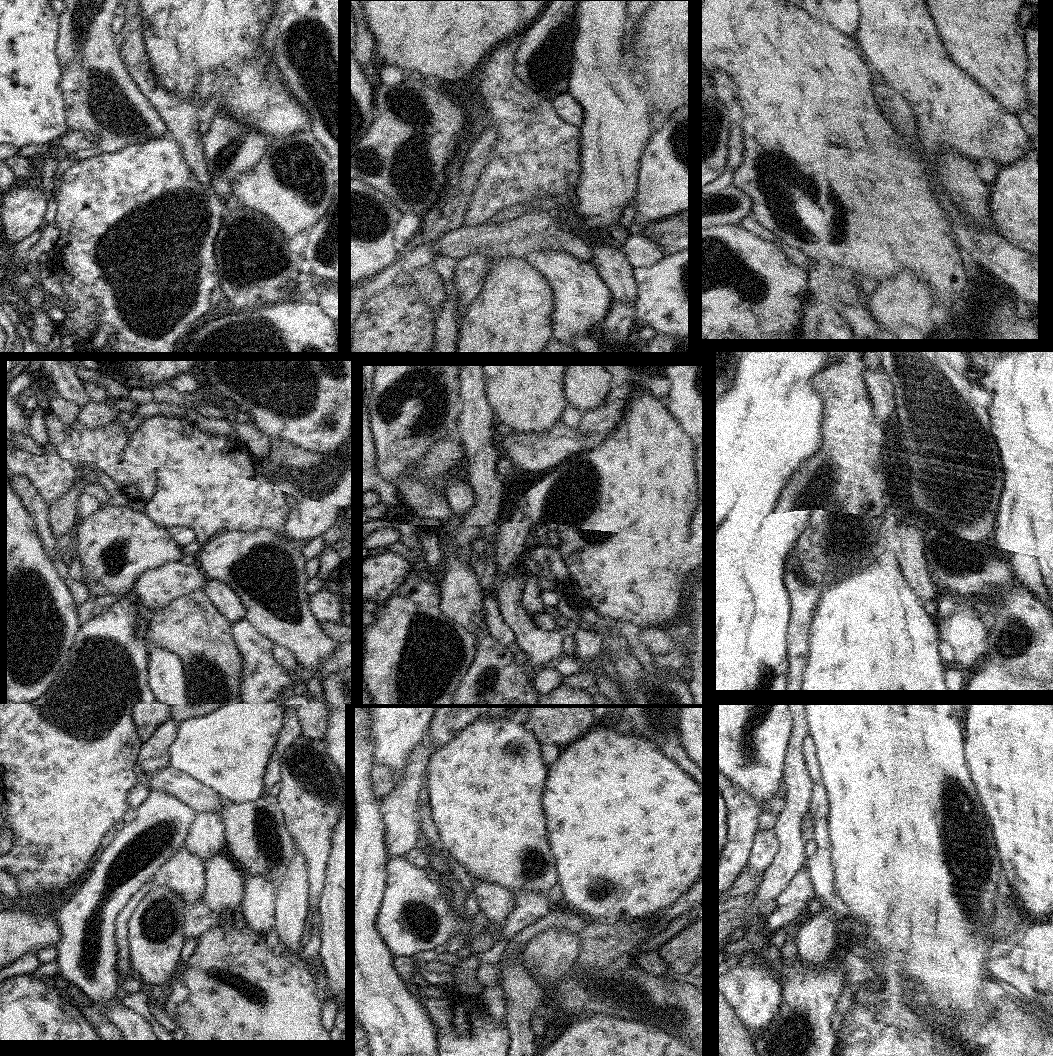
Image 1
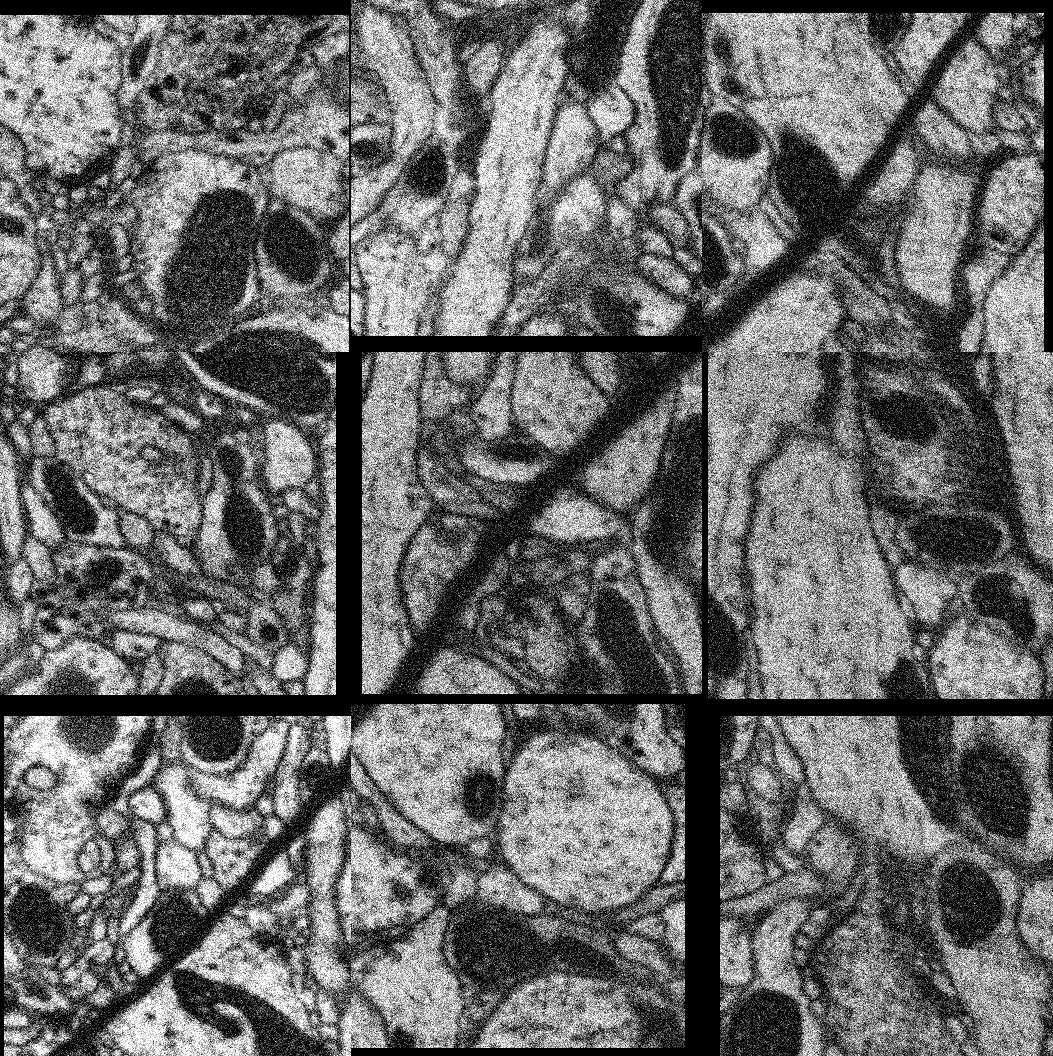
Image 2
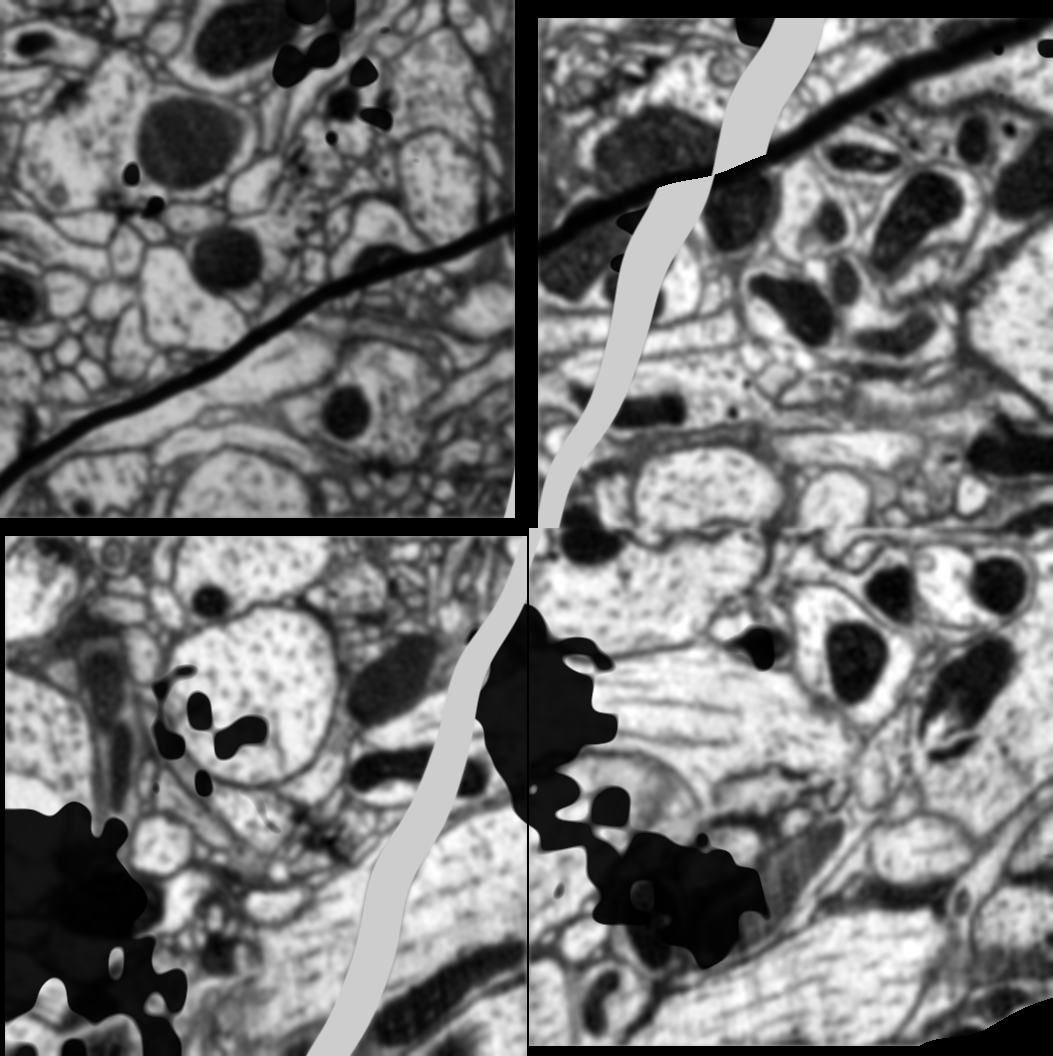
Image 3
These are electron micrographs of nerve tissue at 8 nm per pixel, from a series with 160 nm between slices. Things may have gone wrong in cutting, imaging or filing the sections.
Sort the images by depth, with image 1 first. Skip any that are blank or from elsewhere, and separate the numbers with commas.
1, 3, 2

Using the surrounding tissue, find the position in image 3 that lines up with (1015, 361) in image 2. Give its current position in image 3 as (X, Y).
(851, 941)

